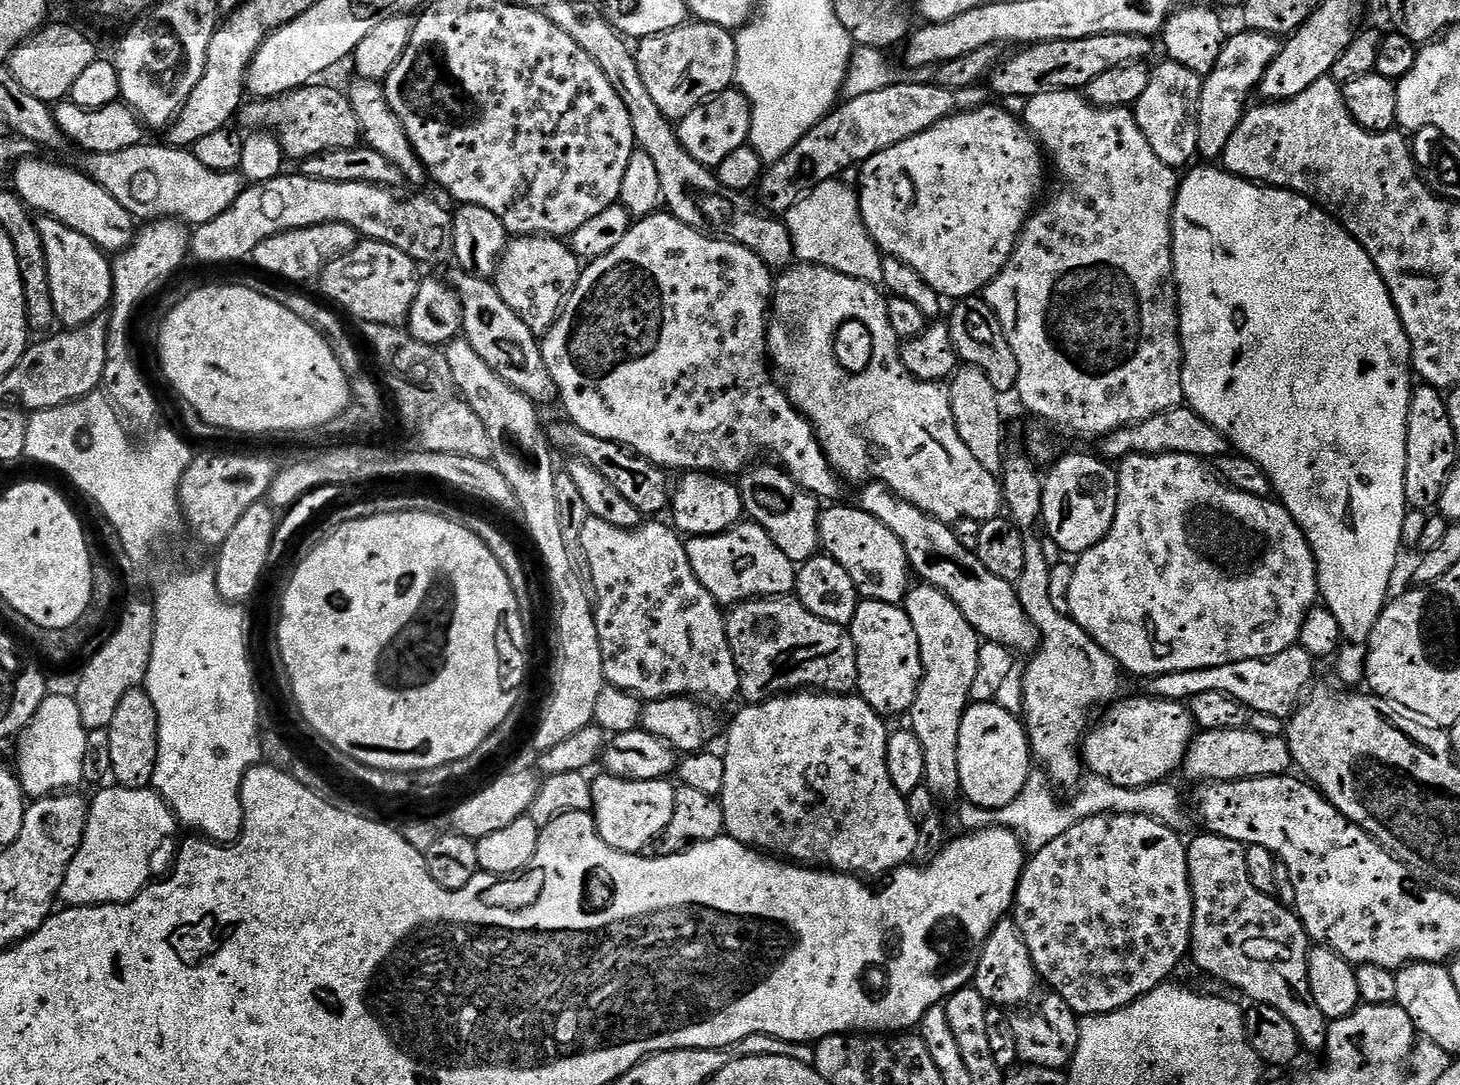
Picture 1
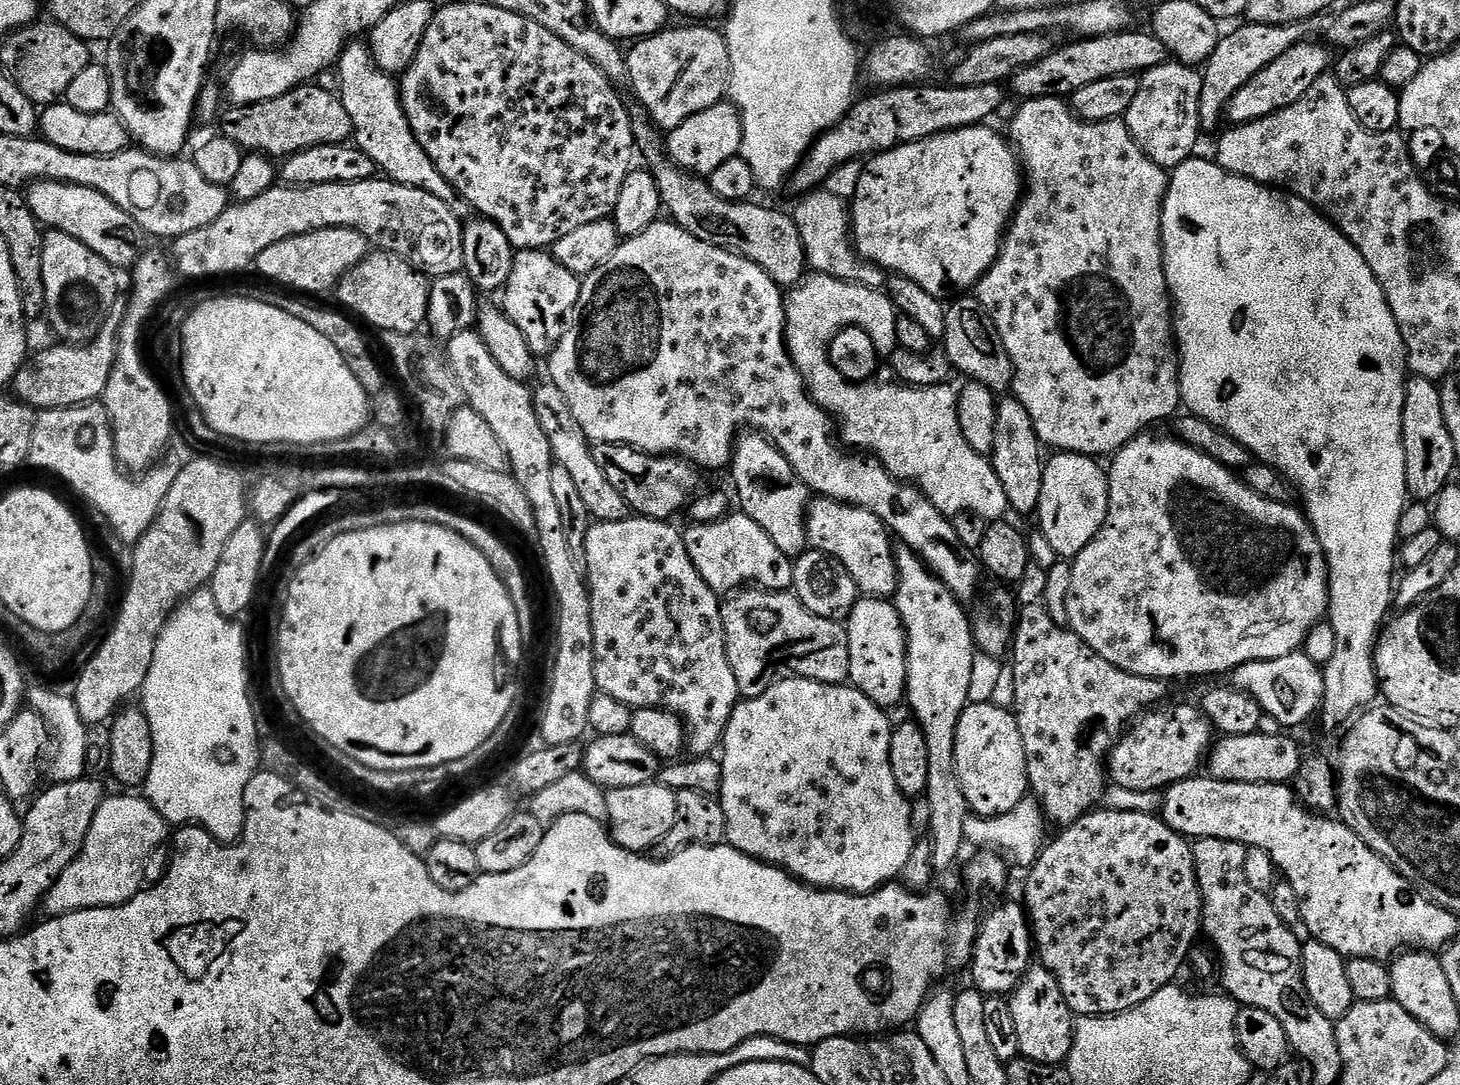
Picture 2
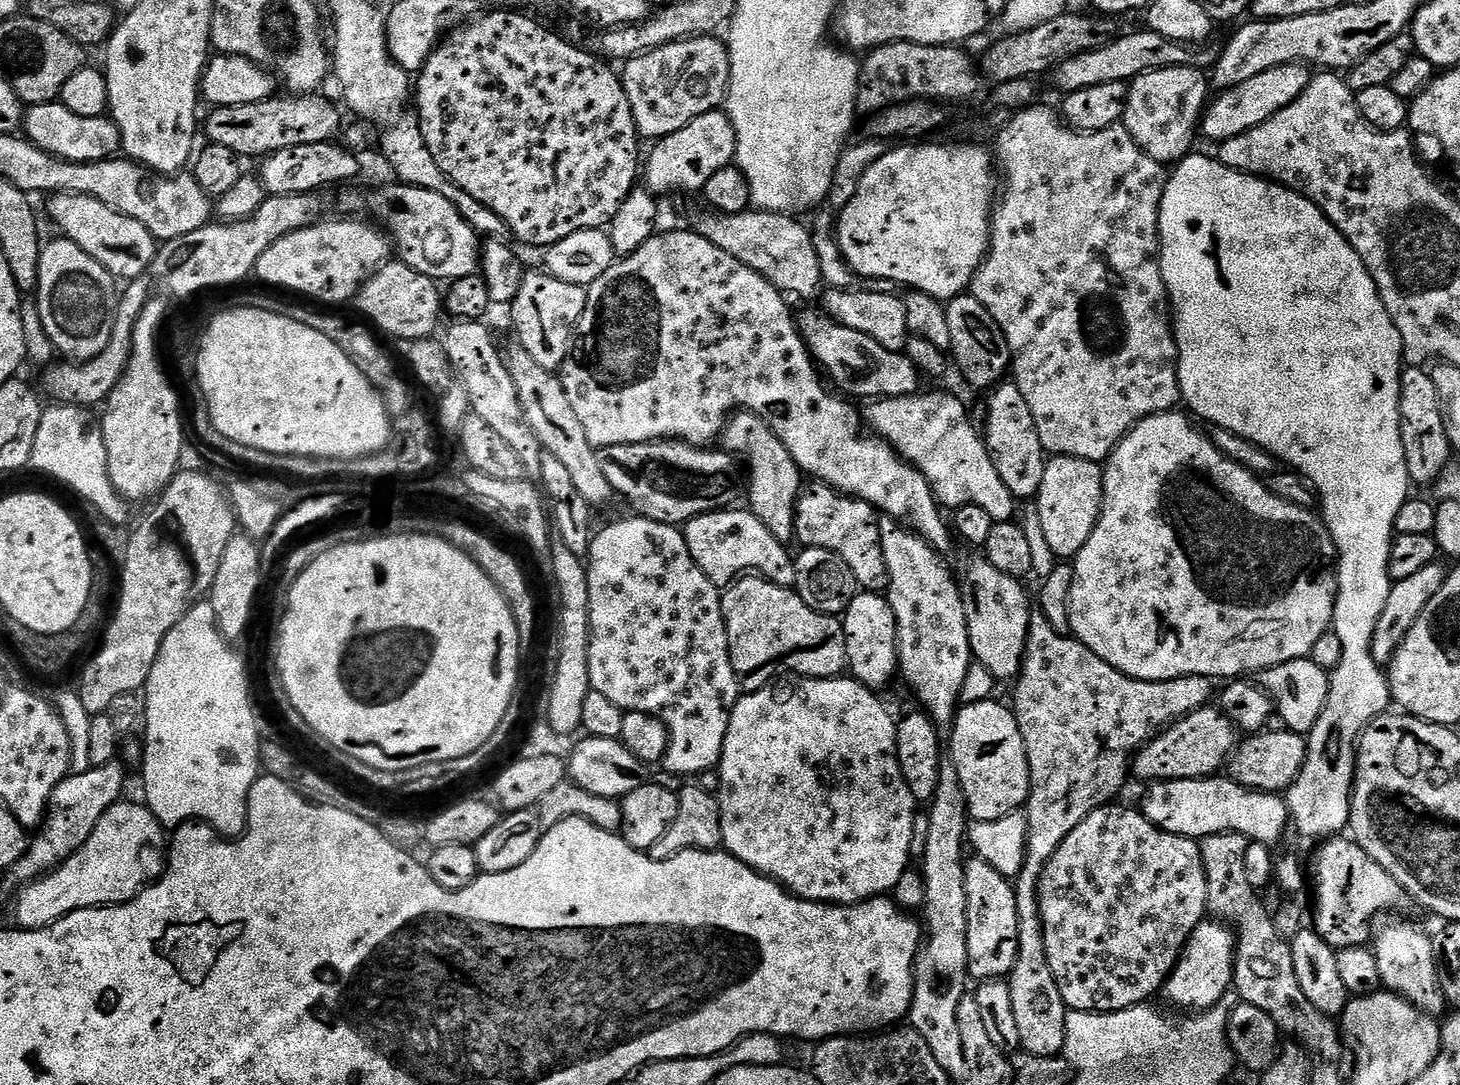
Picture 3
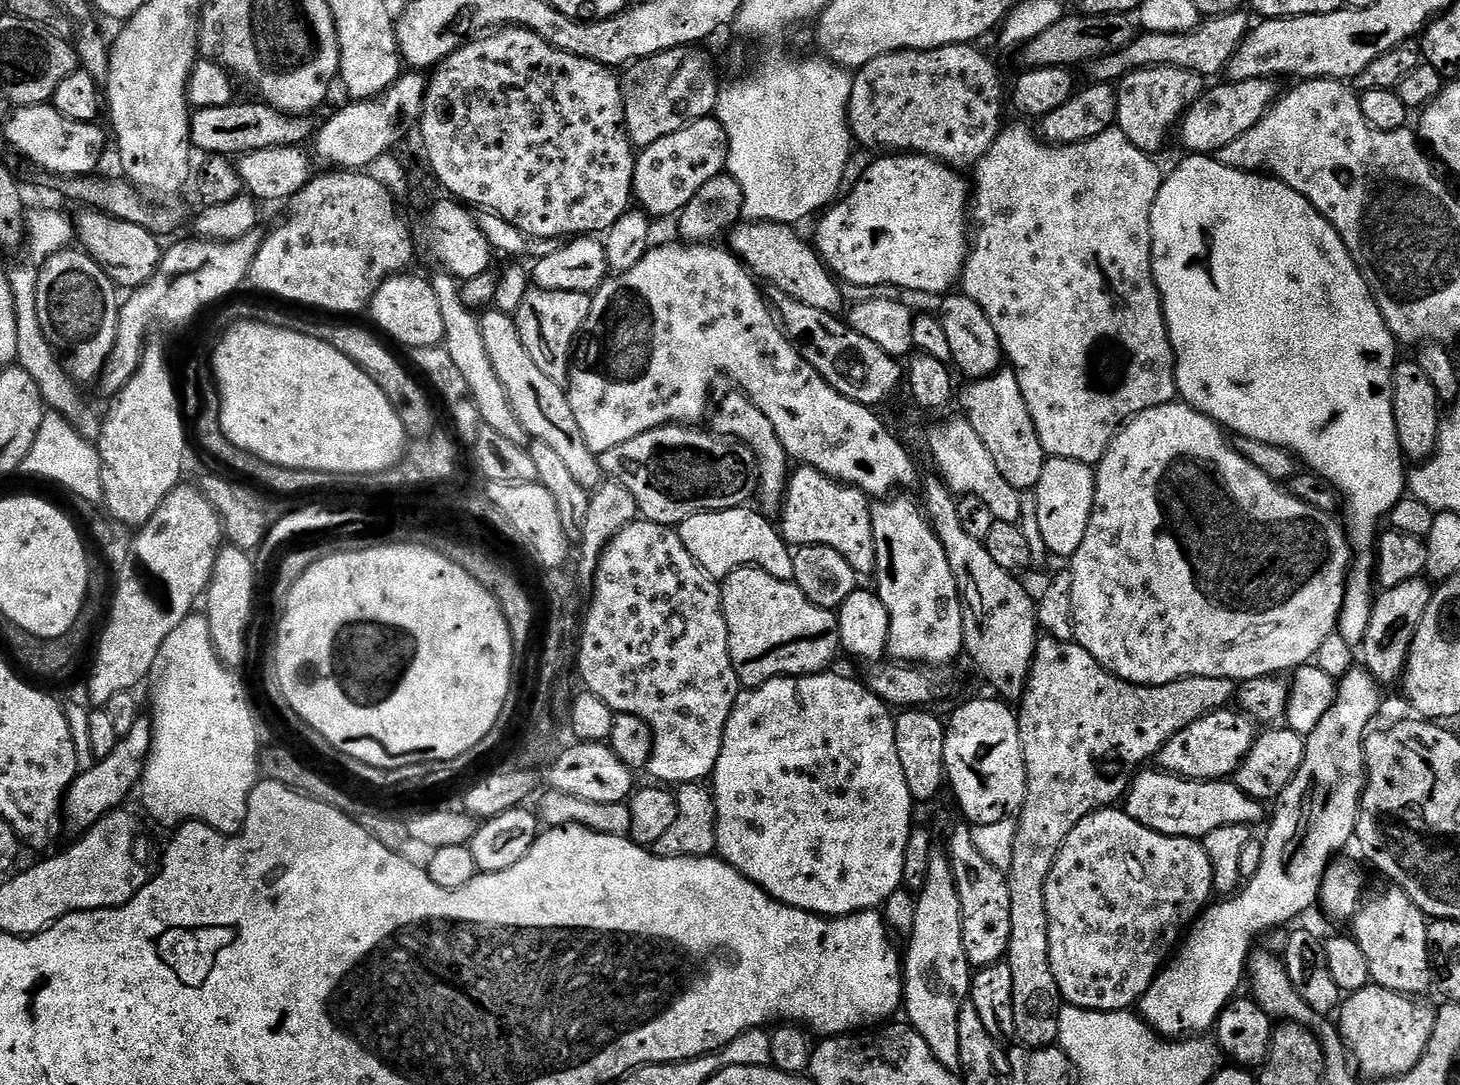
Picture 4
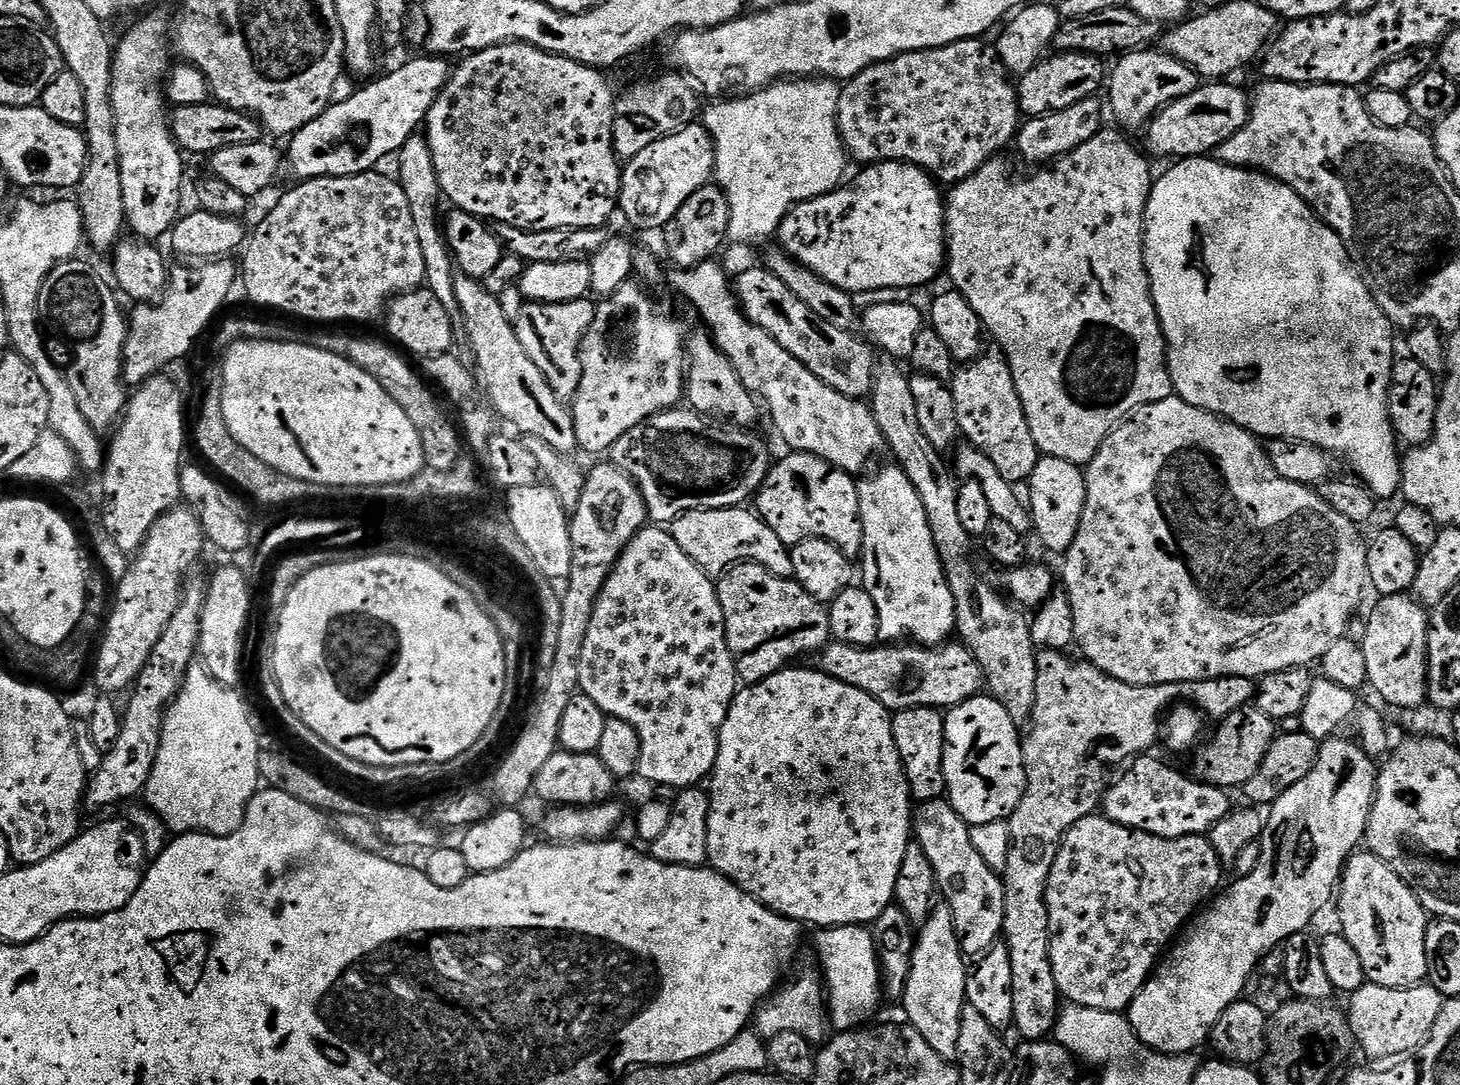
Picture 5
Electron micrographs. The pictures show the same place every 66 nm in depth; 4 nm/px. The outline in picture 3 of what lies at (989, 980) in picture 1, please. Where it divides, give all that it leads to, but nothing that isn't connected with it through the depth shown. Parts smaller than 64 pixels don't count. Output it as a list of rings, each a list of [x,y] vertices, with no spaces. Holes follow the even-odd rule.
[[[979,858],[965,863],[964,881],[969,977],[976,982],[1007,978],[1014,970],[1014,962],[1018,962],[1018,902],[1013,881]]]

